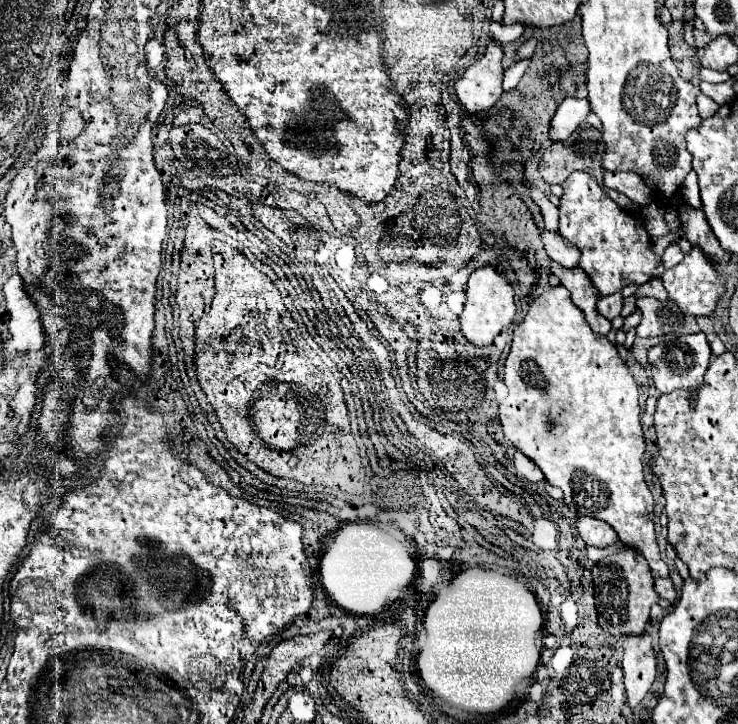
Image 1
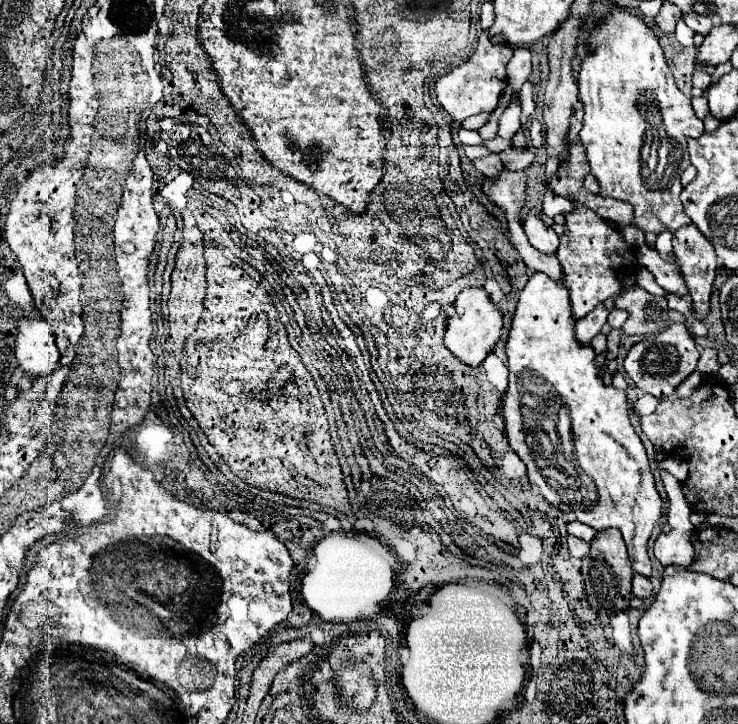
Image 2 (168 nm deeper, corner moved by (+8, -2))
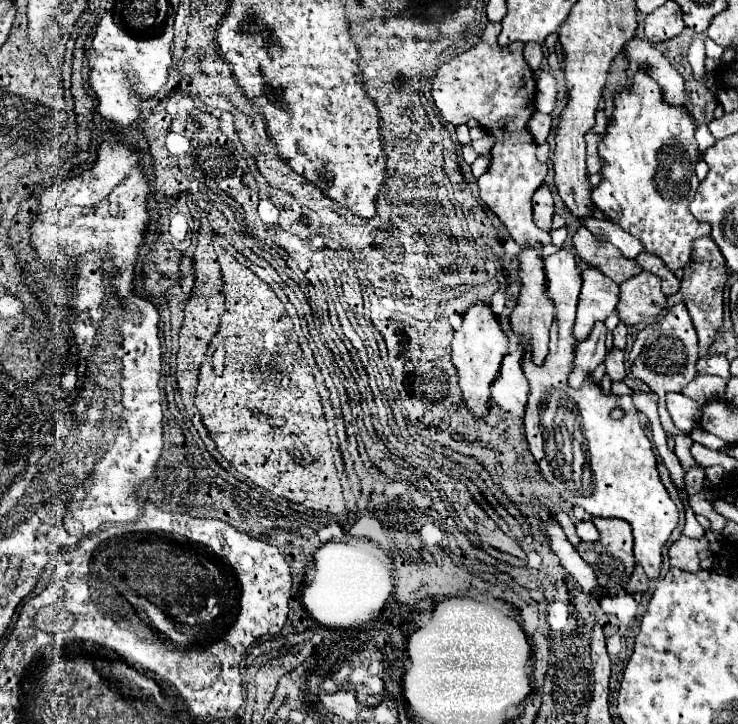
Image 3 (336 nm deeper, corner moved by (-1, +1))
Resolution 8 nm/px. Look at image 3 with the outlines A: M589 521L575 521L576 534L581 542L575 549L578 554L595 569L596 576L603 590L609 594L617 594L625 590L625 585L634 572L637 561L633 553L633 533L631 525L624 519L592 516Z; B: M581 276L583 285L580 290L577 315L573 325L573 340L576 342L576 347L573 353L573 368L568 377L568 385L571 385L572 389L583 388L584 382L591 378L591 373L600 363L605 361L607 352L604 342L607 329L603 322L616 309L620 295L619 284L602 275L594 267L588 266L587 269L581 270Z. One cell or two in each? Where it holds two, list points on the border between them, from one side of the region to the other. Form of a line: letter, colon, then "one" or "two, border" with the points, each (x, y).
A: two, border (591, 519), (599, 533), (599, 537), (595, 541), (581, 541)
B: two, border (602, 324), (598, 323), (584, 340), (576, 344)

